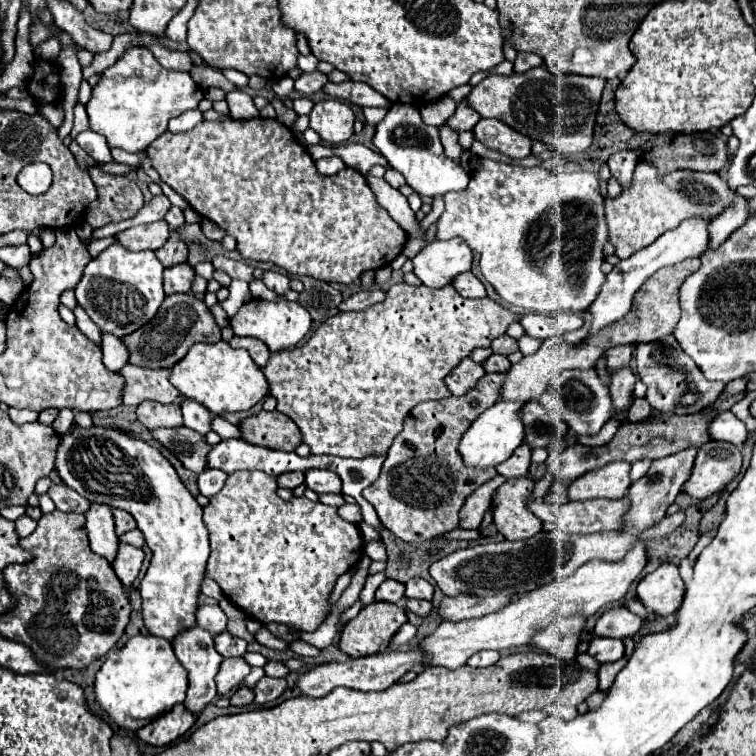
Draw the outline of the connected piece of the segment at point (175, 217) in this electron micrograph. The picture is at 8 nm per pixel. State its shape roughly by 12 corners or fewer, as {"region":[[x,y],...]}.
{"region":[[168,209],[164,221],[172,227],[184,223],[182,209]]}

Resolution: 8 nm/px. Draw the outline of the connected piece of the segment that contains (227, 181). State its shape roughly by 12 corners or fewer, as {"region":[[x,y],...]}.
{"region":[[276,119],[146,149],[250,261],[328,283],[406,233],[364,175],[330,177]]}

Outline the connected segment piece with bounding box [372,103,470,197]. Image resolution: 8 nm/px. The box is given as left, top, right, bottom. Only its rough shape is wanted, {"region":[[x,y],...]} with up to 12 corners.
{"region":[[394,103],[372,143],[418,195],[462,191],[436,127]]}

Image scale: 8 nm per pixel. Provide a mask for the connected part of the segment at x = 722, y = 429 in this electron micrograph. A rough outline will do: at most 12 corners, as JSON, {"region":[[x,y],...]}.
{"region":[[730,411],[710,421],[708,435],[714,441],[742,445],[746,425]]}

